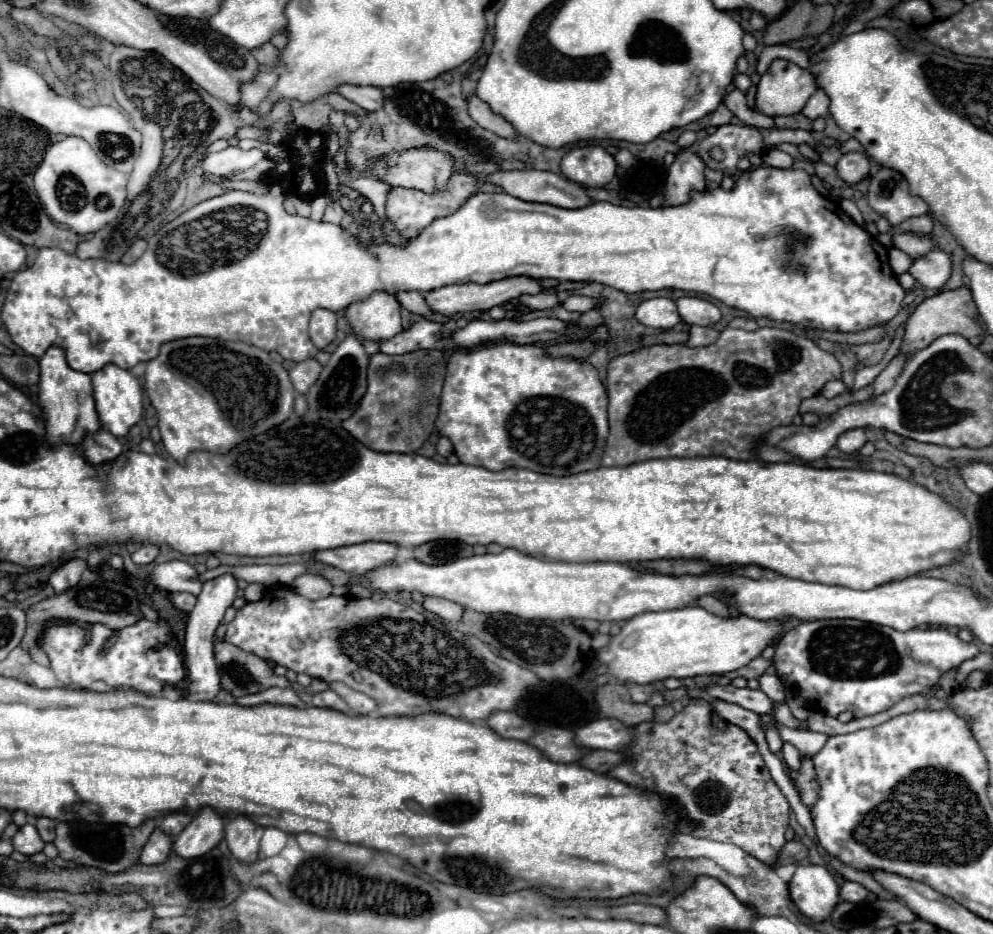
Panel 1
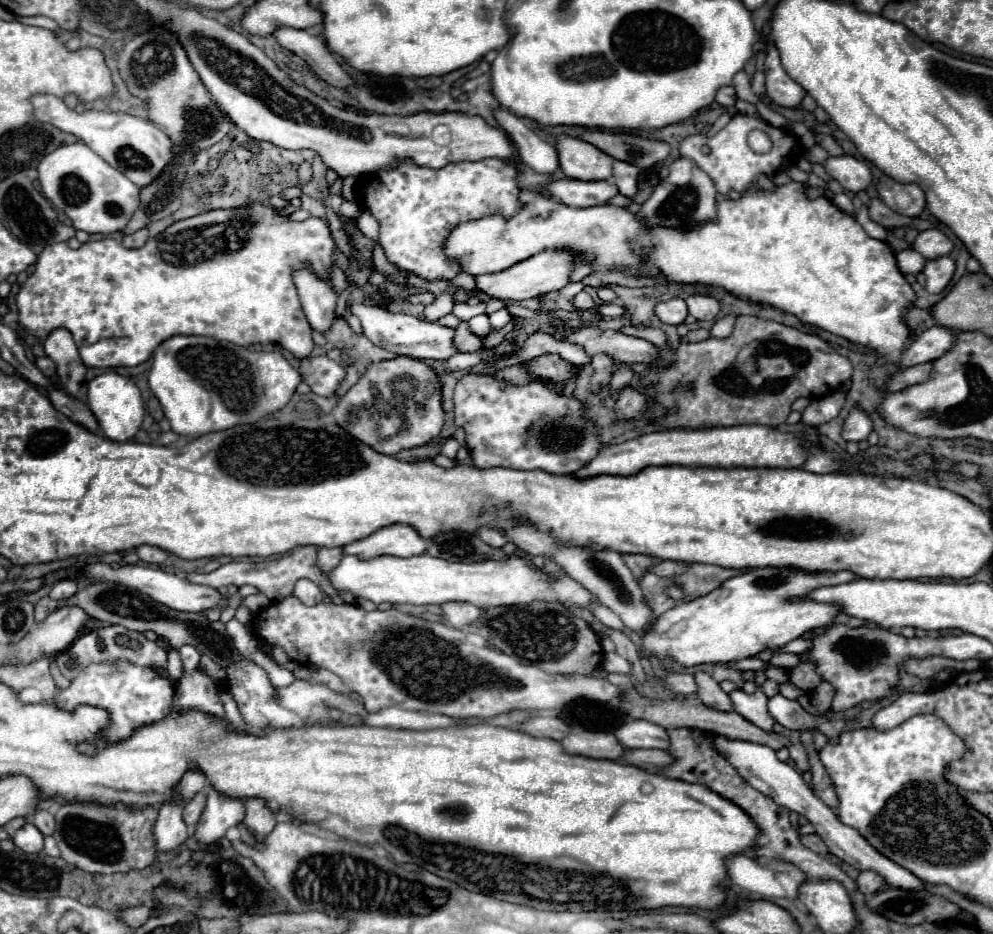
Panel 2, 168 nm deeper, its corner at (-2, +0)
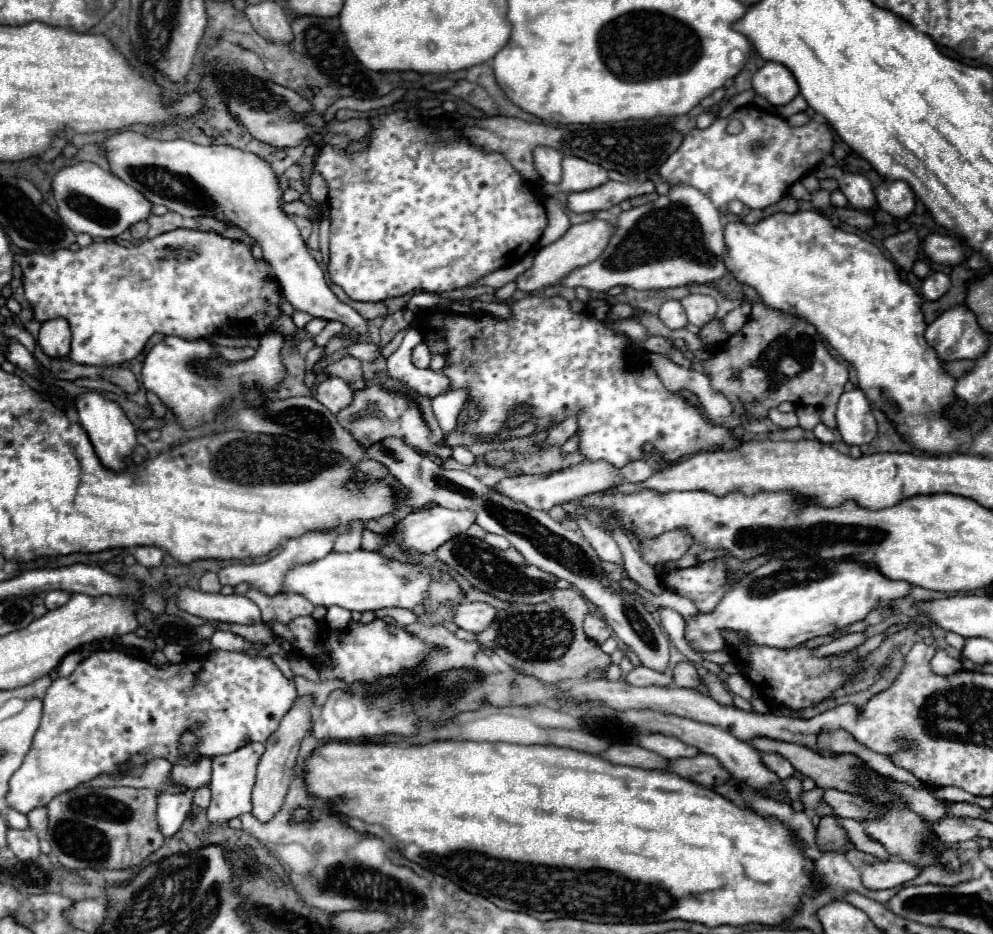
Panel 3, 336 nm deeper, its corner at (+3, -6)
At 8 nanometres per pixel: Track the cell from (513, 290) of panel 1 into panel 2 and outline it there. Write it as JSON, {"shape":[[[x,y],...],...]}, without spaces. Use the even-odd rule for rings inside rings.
{"shape":[[[539,252],[537,256],[531,256],[529,260],[513,264],[513,268],[507,268],[505,272],[497,274],[481,274],[475,278],[477,292],[483,292],[497,300],[527,300],[535,298],[553,290],[561,290],[569,282],[569,274],[573,272],[575,262],[569,252]]]}

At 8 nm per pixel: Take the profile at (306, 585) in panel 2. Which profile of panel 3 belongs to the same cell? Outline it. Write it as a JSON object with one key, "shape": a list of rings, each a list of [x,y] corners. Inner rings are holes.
{"shape":[[[250,590],[246,596],[250,596],[258,608],[262,610],[262,622],[268,626],[272,620],[278,620],[280,624],[290,624],[298,616],[310,616],[314,606],[300,594],[276,594],[266,596],[258,590]]]}

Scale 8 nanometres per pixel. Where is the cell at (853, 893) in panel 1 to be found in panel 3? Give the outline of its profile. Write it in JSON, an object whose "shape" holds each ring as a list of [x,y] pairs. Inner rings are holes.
{"shape":[[[888,860],[888,862],[874,862],[866,864],[862,870],[862,882],[870,890],[884,890],[884,888],[898,888],[916,876],[920,876],[922,868],[902,860]]]}

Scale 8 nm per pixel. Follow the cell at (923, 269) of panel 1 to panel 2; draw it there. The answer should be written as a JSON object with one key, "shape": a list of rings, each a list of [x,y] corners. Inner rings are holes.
{"shape":[[[941,256],[937,260],[927,260],[925,268],[923,268],[923,274],[927,278],[925,288],[931,294],[939,294],[949,284],[953,272],[955,272],[955,262],[949,256]]]}

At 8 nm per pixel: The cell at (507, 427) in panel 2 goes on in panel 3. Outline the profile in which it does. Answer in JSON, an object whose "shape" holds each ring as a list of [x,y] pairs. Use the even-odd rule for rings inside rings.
{"shape":[[[490,452],[490,454],[486,454],[486,462],[490,466],[502,468],[504,462],[508,462],[508,460],[512,460],[512,452]]]}

